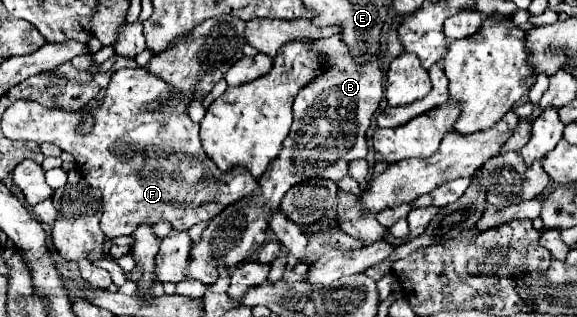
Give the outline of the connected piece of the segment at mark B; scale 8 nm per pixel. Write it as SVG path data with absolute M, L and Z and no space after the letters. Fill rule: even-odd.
M340 35L318 41L312 51L320 57L322 73L296 95L292 131L286 137L280 155L258 179L258 193L248 201L242 199L226 207L208 223L200 243L192 243L192 257L186 269L186 279L212 285L218 279L220 265L234 267L252 259L252 255L258 253L266 241L268 215L274 207L280 205L290 187L310 177L328 177L332 181L340 181L344 175L348 175L348 163L352 159L364 159L368 155L366 131L372 123L380 99L384 97L382 71L378 61L372 59L372 63L364 67L354 65L354 59L350 57L348 47L342 43Z

